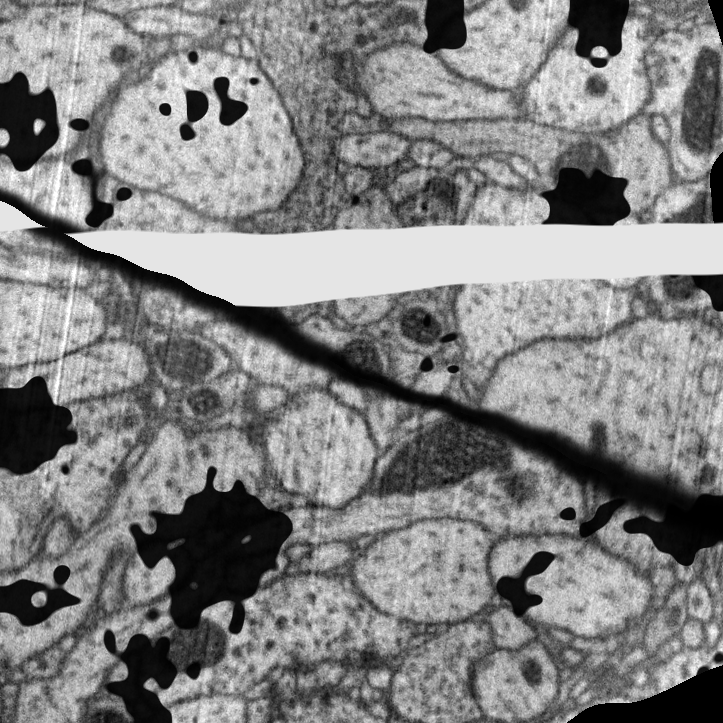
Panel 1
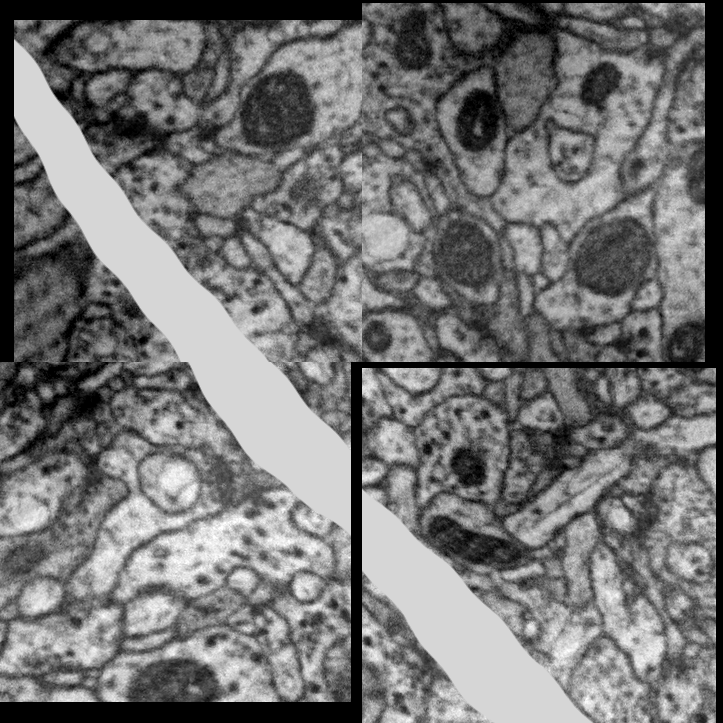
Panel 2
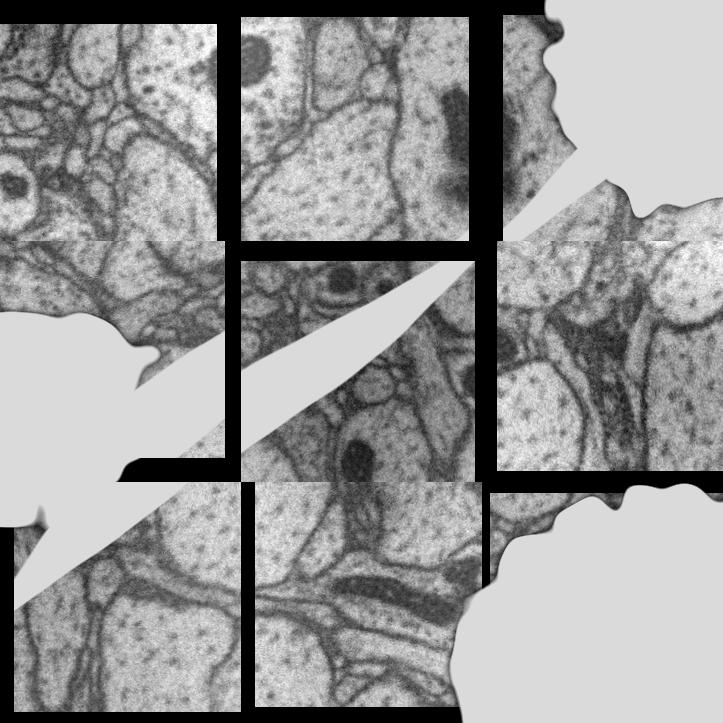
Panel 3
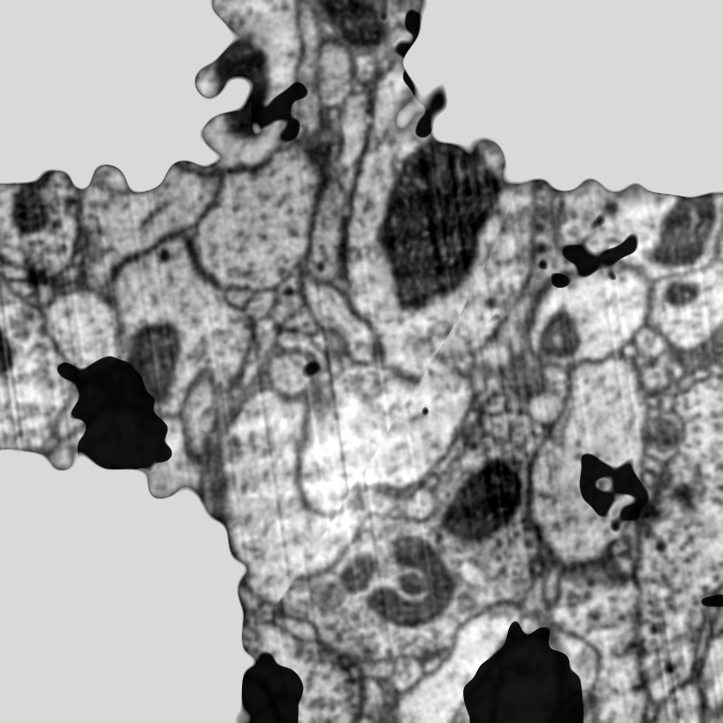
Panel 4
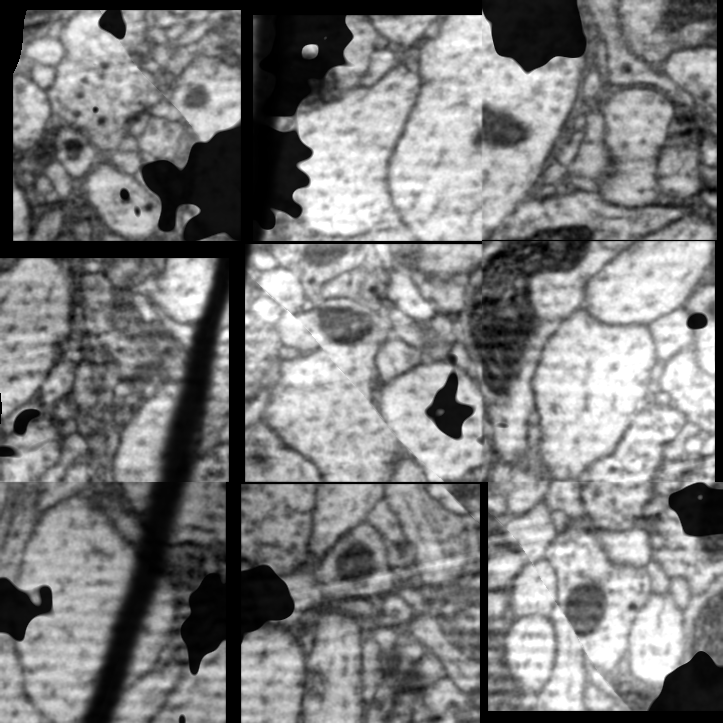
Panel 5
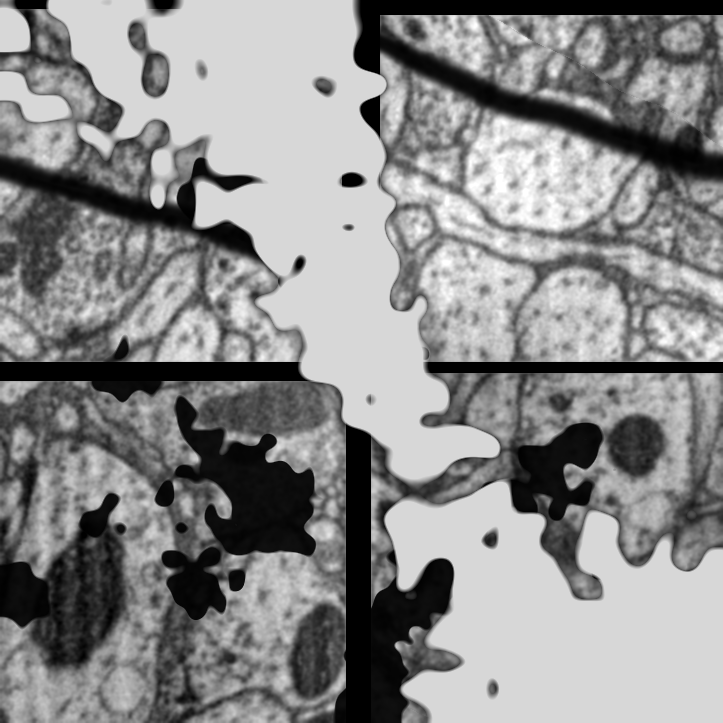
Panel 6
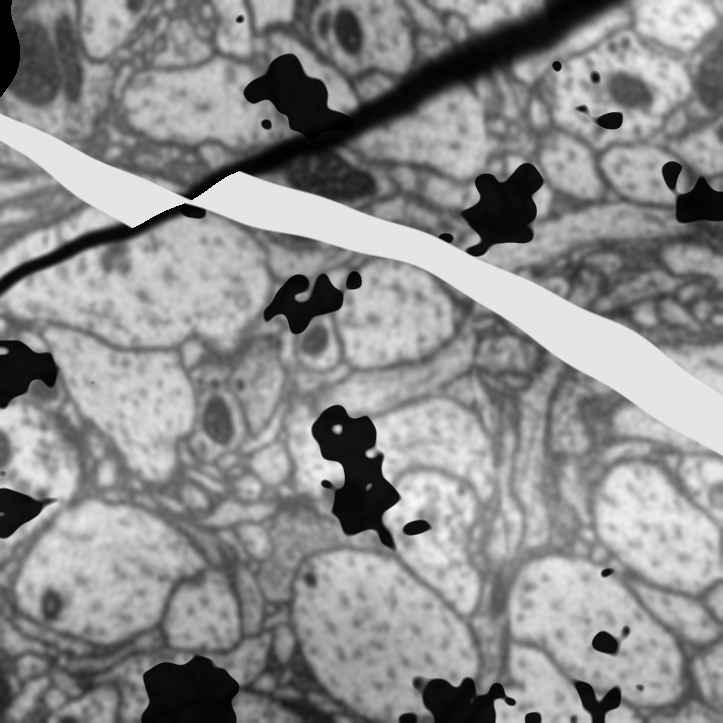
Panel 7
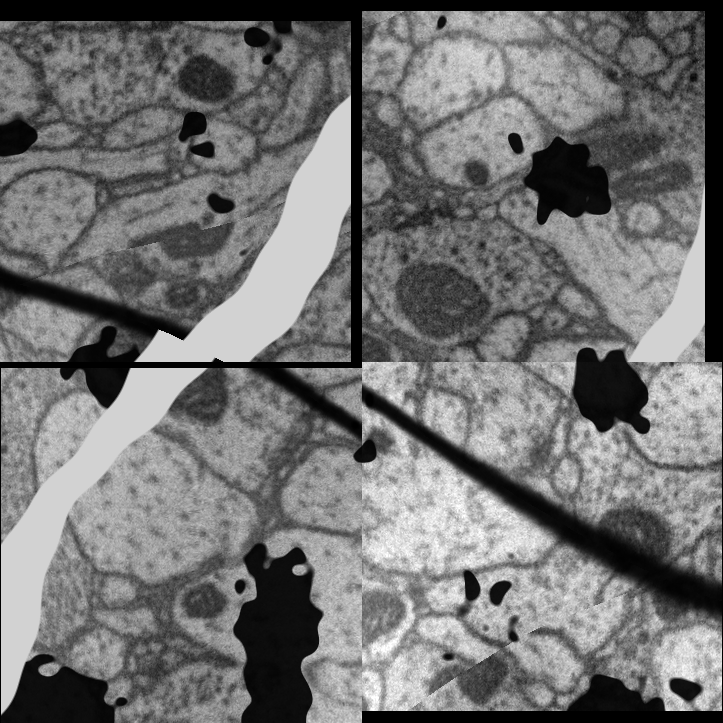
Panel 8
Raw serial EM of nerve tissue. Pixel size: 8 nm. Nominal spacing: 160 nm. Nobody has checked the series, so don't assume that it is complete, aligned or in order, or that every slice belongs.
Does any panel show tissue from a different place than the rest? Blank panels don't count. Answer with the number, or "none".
2

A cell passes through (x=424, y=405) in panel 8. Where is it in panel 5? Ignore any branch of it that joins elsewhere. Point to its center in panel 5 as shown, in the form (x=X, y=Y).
(x=638, y=118)

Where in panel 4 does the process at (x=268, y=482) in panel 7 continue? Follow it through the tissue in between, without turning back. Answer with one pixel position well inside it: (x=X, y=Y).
(x=292, y=372)

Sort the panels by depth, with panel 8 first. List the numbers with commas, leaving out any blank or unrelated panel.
8, 1, 5, 7, 3, 6, 4

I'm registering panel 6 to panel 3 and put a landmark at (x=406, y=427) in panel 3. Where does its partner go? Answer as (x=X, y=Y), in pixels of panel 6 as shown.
(x=711, y=72)

